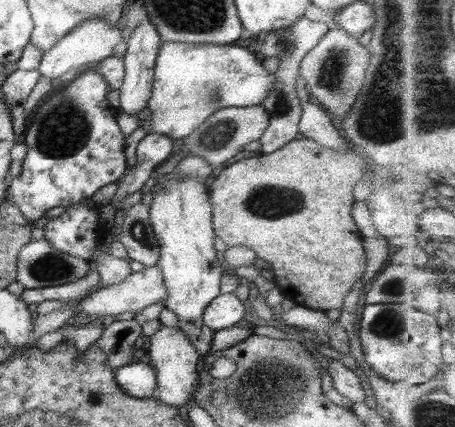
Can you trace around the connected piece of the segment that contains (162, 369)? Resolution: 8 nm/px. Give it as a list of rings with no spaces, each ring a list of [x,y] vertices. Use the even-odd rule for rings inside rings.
[[[160,324],[150,337],[146,339],[146,351],[155,373],[155,398],[160,403],[174,407],[185,407],[188,400],[194,400],[197,387],[197,373],[200,366],[200,356],[190,345],[190,340],[178,331],[177,327],[166,327]]]

